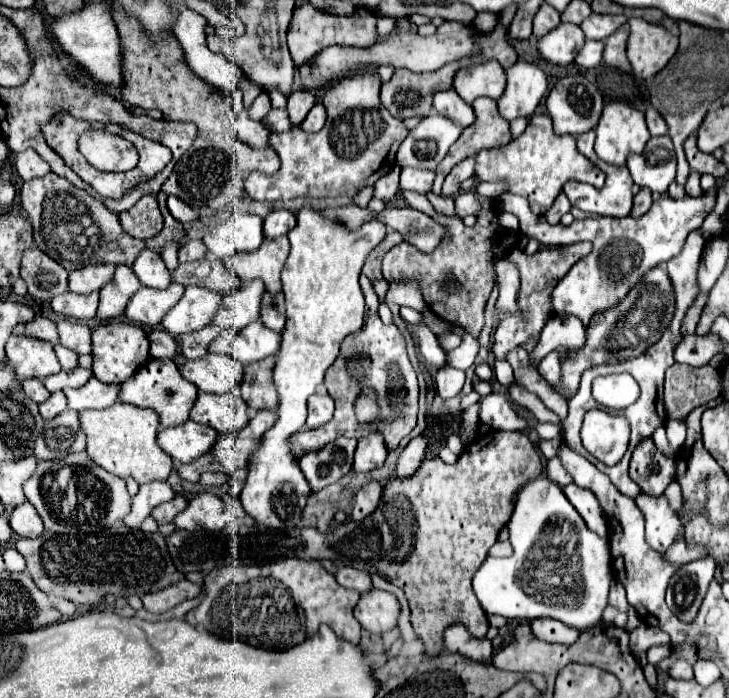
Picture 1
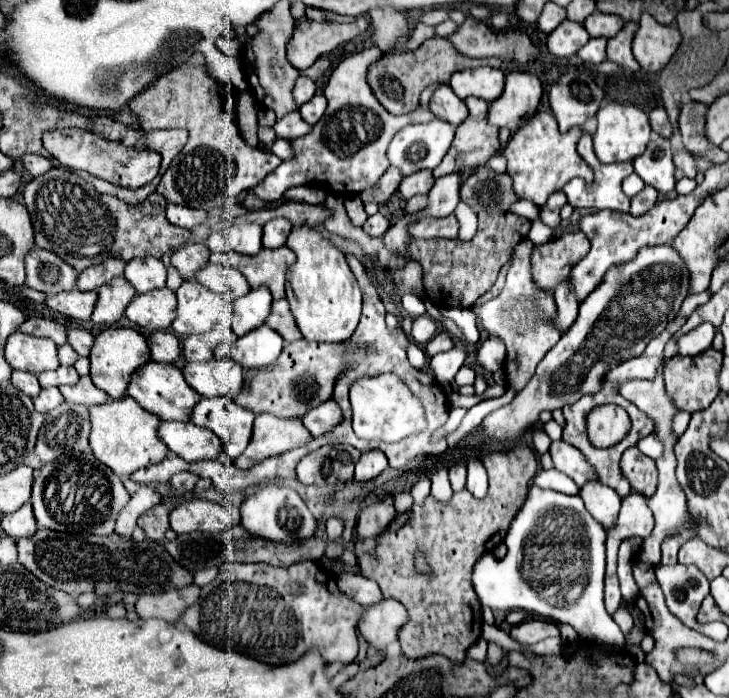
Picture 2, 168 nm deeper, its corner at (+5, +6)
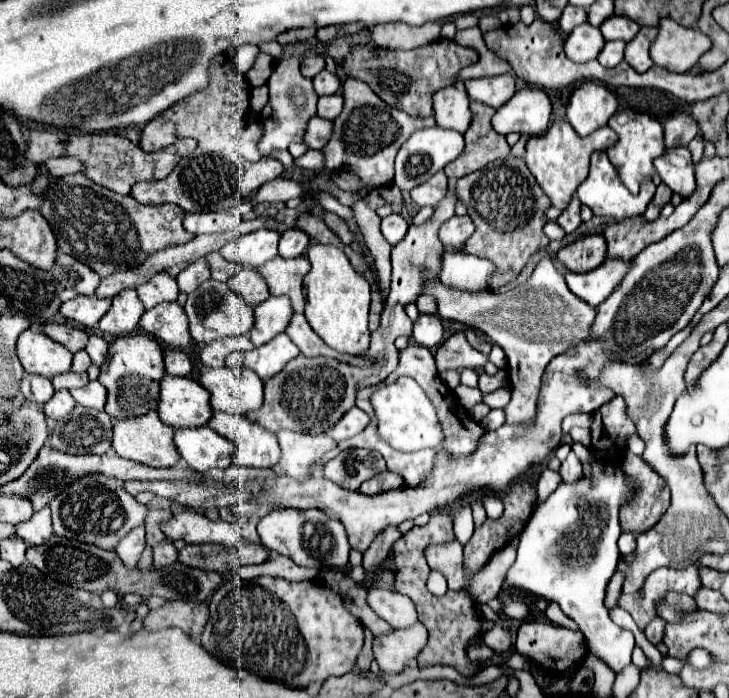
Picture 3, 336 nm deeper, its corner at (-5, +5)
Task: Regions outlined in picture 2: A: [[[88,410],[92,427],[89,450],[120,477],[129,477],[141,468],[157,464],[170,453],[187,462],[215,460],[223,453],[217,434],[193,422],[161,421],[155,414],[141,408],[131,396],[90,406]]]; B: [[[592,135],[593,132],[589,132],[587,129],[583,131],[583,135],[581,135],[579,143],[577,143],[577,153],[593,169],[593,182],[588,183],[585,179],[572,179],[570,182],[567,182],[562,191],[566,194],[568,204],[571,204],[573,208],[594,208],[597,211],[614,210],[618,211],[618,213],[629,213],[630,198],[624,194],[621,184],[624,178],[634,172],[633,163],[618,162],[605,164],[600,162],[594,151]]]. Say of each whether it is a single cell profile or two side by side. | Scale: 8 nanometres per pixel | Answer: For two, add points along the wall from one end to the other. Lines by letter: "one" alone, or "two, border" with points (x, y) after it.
A: two, border (161, 421), (157, 429), (157, 435), (170, 452)
B: one

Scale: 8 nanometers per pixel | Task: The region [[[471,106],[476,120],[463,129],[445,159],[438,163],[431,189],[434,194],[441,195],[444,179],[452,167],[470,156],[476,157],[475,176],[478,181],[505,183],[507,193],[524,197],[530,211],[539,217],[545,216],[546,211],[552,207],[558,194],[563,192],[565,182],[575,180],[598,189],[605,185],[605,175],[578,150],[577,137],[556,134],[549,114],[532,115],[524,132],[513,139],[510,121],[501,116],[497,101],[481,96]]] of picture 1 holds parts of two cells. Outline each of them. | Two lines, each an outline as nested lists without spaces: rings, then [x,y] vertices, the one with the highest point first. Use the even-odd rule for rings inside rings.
[[[481,96],[481,98],[474,100],[471,106],[474,110],[476,120],[471,126],[463,129],[461,136],[454,142],[453,147],[449,148],[445,159],[442,159],[441,163],[438,163],[438,167],[435,169],[436,177],[431,189],[434,194],[441,195],[444,179],[446,179],[446,176],[450,173],[453,166],[461,163],[462,160],[470,156],[478,155],[478,152],[484,149],[506,146],[506,144],[510,143],[513,139],[510,121],[503,119],[503,116],[501,116],[497,101]]]
[[[549,114],[532,115],[527,128],[506,146],[484,149],[476,157],[475,176],[480,182],[502,182],[507,185],[507,193],[522,196],[529,203],[535,216],[545,216],[552,203],[563,192],[565,182],[575,180],[603,188],[605,175],[592,164],[577,148],[577,137],[559,135],[553,130]]]

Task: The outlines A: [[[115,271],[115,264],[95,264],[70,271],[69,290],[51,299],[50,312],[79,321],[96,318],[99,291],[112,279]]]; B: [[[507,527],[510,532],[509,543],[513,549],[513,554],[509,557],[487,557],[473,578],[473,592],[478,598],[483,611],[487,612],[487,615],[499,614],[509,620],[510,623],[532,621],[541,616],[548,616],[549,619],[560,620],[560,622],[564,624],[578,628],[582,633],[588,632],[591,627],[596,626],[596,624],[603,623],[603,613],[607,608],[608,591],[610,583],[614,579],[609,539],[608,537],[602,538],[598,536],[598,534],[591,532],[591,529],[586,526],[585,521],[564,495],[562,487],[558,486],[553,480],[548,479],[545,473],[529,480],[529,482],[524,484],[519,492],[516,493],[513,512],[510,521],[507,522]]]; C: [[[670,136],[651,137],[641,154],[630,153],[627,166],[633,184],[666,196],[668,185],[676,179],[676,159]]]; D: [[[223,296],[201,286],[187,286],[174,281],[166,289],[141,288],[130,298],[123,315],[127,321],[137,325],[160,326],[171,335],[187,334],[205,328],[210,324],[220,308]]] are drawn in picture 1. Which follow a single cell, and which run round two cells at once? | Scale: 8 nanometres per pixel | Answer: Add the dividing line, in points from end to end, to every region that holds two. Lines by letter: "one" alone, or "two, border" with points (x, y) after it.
A: two, border (69, 290), (83, 294), (90, 291), (98, 291)
B: one
C: one
D: two, border (185, 287), (175, 304), (161, 318), (160, 325)

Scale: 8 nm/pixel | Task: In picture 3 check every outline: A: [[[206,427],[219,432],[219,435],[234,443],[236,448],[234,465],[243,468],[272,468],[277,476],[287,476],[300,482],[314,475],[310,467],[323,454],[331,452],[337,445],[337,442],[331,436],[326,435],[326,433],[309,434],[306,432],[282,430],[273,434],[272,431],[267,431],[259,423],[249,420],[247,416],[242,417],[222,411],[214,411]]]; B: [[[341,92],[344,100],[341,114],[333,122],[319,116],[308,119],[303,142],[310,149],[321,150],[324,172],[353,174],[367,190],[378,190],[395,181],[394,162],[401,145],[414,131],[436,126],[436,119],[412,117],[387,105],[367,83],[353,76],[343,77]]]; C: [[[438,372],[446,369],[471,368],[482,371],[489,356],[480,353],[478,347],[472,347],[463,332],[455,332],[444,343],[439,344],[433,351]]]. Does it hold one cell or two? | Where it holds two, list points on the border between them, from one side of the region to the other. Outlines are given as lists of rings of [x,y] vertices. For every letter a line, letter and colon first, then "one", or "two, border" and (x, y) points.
A: two, border (276, 434), (279, 457), (272, 467)
B: two, border (332, 122), (330, 136), (322, 150)
C: one

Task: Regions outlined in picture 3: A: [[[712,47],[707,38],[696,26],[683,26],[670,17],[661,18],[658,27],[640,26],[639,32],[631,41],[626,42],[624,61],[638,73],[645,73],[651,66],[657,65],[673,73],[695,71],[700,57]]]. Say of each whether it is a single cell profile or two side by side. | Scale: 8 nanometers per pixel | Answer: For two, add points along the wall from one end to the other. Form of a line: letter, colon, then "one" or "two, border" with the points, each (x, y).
A: two, border (658, 27), (648, 51), (654, 64)

